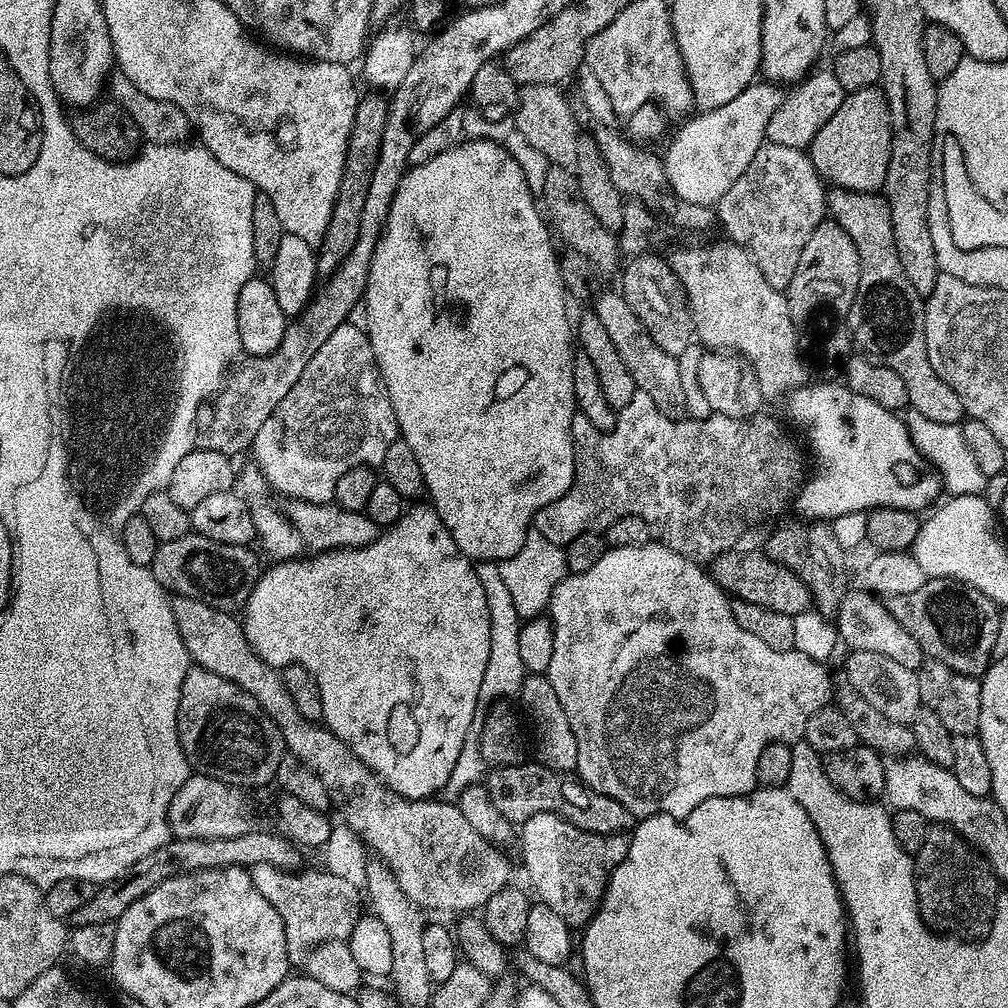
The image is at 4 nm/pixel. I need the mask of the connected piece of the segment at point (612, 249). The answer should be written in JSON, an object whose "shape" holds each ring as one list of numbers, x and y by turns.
{"shape":[[549,167,542,199,544,199,544,204,542,200,543,211,546,213,555,235,557,237,560,235,568,243,569,249,578,254,586,254,586,258,590,258,590,262,596,267,597,273,604,274,604,272,614,271,616,263,618,263,618,268,622,260,622,253,617,233,606,230,606,226,602,226,602,222,598,222,598,218,594,218,590,206,586,206,586,198,582,198,582,190,578,186,573,169]]}

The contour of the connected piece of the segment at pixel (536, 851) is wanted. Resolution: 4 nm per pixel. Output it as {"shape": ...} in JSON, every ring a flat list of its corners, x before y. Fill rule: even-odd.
{"shape":[[543,812,519,825,518,844,519,840,524,872,532,883,534,896,536,891,535,899,555,910,569,928,580,930,600,907,613,870,620,865,622,858,626,858,629,837,624,834,590,834,578,830,578,826,566,822,561,816]]}

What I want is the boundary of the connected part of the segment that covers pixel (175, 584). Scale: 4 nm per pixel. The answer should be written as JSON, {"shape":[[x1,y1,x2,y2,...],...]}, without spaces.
{"shape":[[189,534,160,544,150,567,154,578,169,593,194,598,223,612,236,614,247,605,262,571,262,564,256,561,257,553,252,550,243,544,223,544]]}

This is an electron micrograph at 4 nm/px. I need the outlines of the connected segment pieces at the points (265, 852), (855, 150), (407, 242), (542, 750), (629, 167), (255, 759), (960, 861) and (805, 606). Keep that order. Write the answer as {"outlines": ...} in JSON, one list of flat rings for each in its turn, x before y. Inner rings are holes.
{"outlines":[[[253,830,246,834,238,834,238,838,210,838,209,840,199,840,198,838,175,838,169,839,167,844,158,846,158,850,150,850,146,858,138,858,134,866,130,866,128,871,123,872,118,878,107,880,99,885,90,898,90,902,85,902,80,909,74,910,71,916,71,923,75,926,91,926,97,922,116,924,154,886,162,886,175,876,190,874,198,870,214,870,215,868,246,868,251,870,254,866,274,866,283,872,295,872,301,867,301,849,293,844,286,836,277,832,259,832]],[[883,87,863,88,849,92,842,106,834,110,830,122,814,134,814,142,806,151,820,179,831,182,846,192,876,194,883,189,892,149,892,123,890,106]],[[492,138,479,139,465,139,426,163,409,167,405,172,394,194,394,202,390,202,384,232,372,255,362,304,368,307,366,331,374,350,380,380,396,415,399,439,404,440,406,446,414,450,414,458,418,458,427,499,432,499,429,500,431,507,442,518,446,530,450,530,450,538,454,538,461,554,473,562,499,562,522,550,538,510,562,498,576,473,576,455,572,445,572,420,578,414,572,373,574,324,571,319,568,321,570,300,564,291,558,252,552,249,553,237,549,225,537,201,536,204,532,201,535,200,534,193,526,182,526,174,522,174,522,166,518,166,503,143]],[[544,616,525,621,518,634,518,650,525,671,530,673,525,675,522,682,518,704,521,704,519,707,530,725,531,735,532,732,536,735,535,759,556,772,571,773,578,762,578,744,574,742,574,730,570,730,566,710,562,710,562,702,558,702,558,694,554,694,554,686,550,686,547,675,544,675,547,673,551,655,554,652,551,621],[532,673,540,674,540,676,532,676],[530,723,532,723,532,728]],[[597,127,595,131,596,145,602,150,602,158,606,158,606,166,610,170,610,182,618,186,623,196,640,194,649,213,661,212,676,228,704,228,708,223,713,223,714,212,711,207,703,204,686,204,683,200,676,199,675,195,669,194,663,187,660,189,656,185,665,183,664,161,657,153,655,156,652,152,640,149,643,147,631,142,623,135,620,137,616,133,618,131,611,127]],[[199,666,189,667,186,678,182,682,182,690,180,691,180,705,178,706,178,738,180,745,184,751,184,756,189,762,189,765,199,775,209,776,215,780,221,780,227,784,234,784,237,786,245,786,249,784,250,787,256,788,259,784,272,784,276,779,276,771,278,770,278,762,282,762,282,758,286,754,284,746,284,739,278,730,278,726,274,726,274,722,262,710,262,706,258,706,258,702,250,694,246,694,246,690,242,690,238,686,234,686,234,682,230,682,226,678,218,678,218,674,214,674,210,670,201,668]],[[947,826,929,827,926,842,922,842,922,850,914,854,916,870,916,900,920,903,920,914,929,928,941,933,963,938,968,942,976,942,988,935,992,929,992,919,996,917,996,898,998,881,992,873,987,860,972,847,968,841,960,837,959,832]],[[737,546,720,553,710,564,712,581,729,597,746,602,754,602,754,606,766,606,766,610,778,610,778,614,794,617,813,607,810,590,786,566,772,560,762,550,751,552,744,546]]]}

